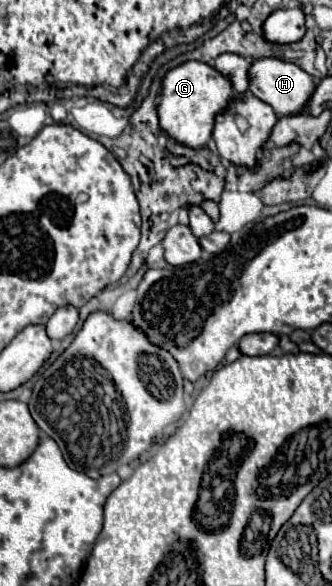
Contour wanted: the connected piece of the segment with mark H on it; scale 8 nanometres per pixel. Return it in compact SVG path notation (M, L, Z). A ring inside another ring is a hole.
M263 57L263 59L255 59L251 69L249 69L249 91L257 99L261 99L263 103L271 105L281 115L293 115L293 113L303 111L313 89L315 89L315 83L313 83L311 75L305 73L295 63L289 63L289 61Z

